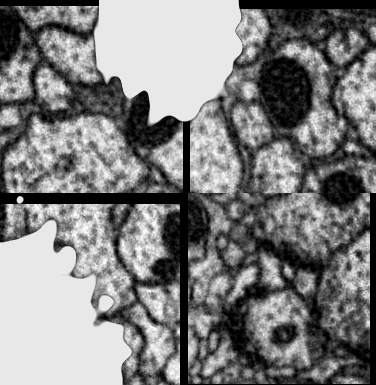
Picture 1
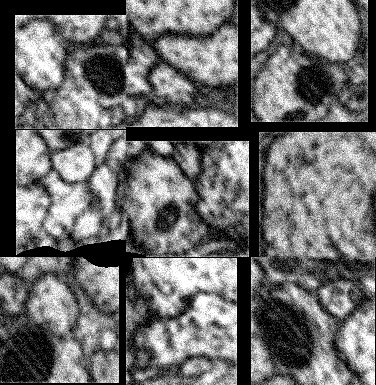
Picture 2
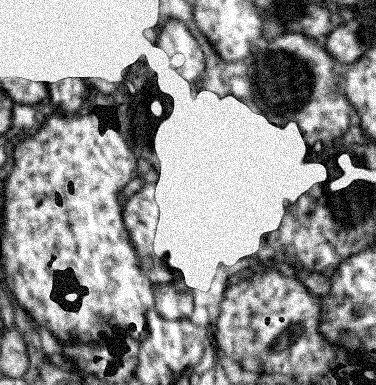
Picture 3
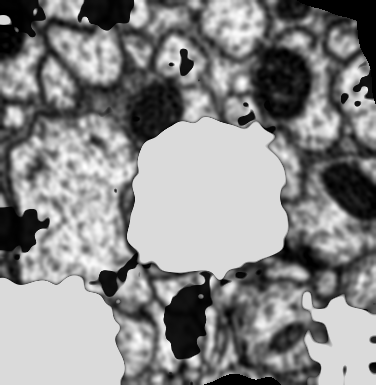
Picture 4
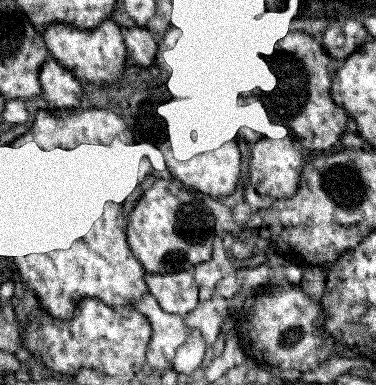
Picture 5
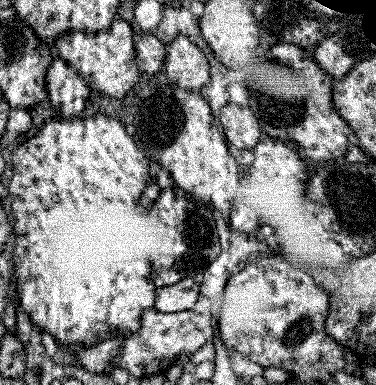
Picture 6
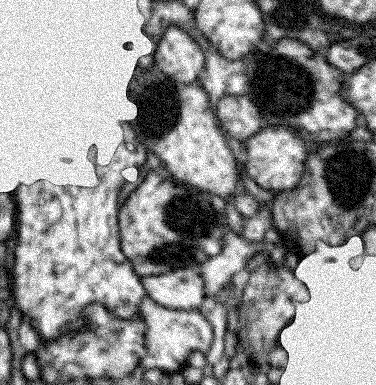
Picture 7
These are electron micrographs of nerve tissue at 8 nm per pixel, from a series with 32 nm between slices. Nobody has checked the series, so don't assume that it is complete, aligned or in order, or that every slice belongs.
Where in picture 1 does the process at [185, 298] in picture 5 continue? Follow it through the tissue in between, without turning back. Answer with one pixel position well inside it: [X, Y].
[168, 304]

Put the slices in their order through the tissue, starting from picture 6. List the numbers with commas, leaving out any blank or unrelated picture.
6, 3, 7, 4, 2, 5, 1

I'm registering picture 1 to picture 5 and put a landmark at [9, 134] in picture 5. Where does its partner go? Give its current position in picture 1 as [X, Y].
[3, 139]

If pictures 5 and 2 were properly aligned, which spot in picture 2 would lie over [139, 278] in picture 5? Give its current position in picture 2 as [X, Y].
[42, 155]

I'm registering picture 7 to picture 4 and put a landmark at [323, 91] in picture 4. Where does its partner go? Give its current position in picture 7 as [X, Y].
[332, 93]

